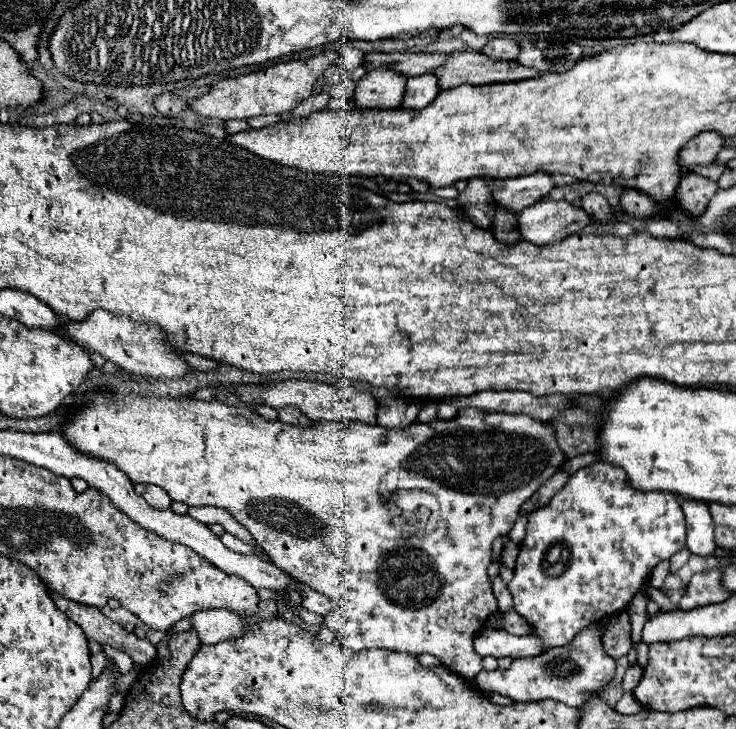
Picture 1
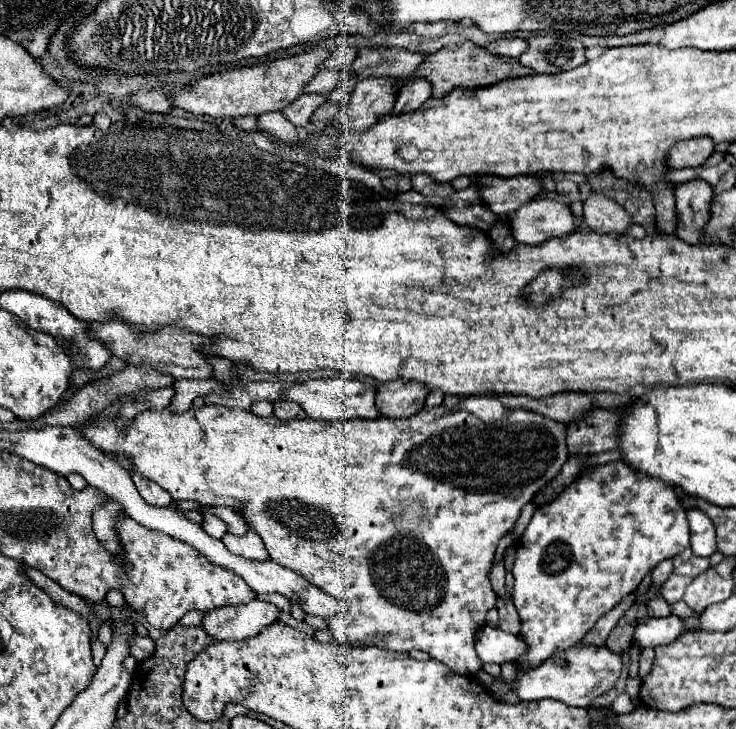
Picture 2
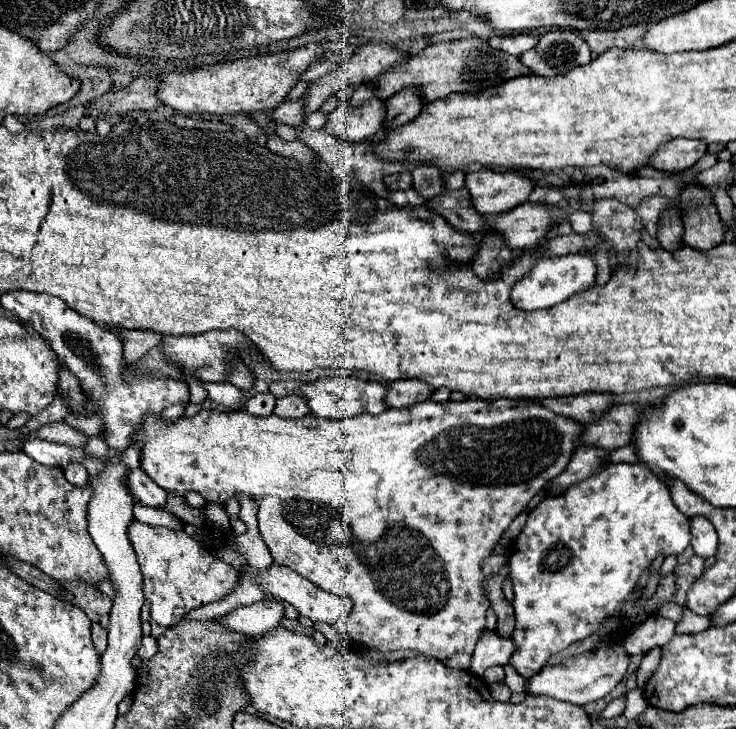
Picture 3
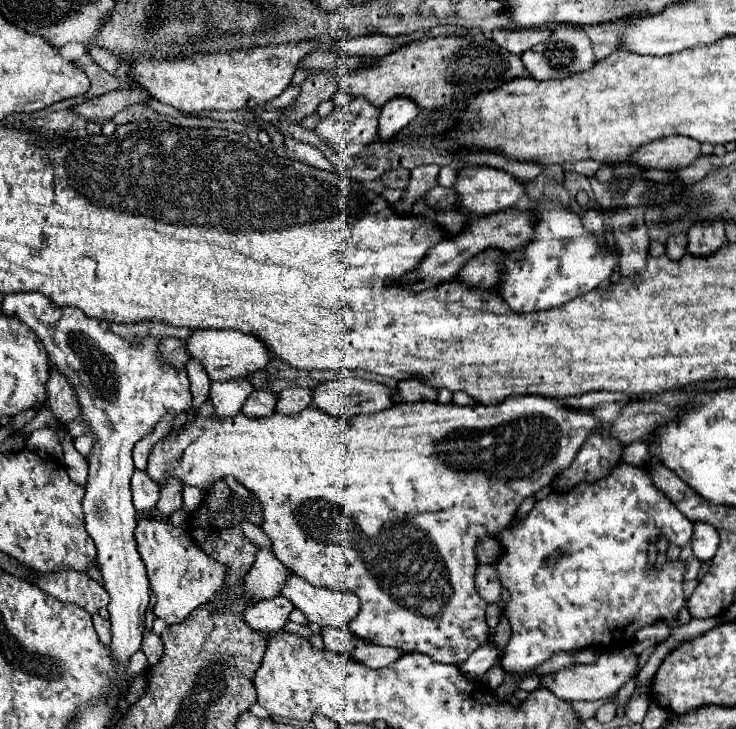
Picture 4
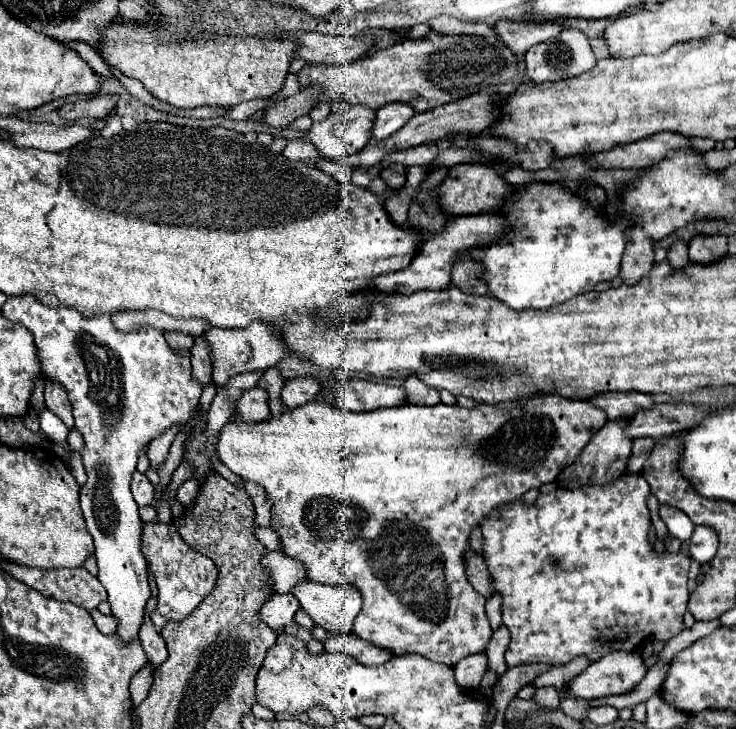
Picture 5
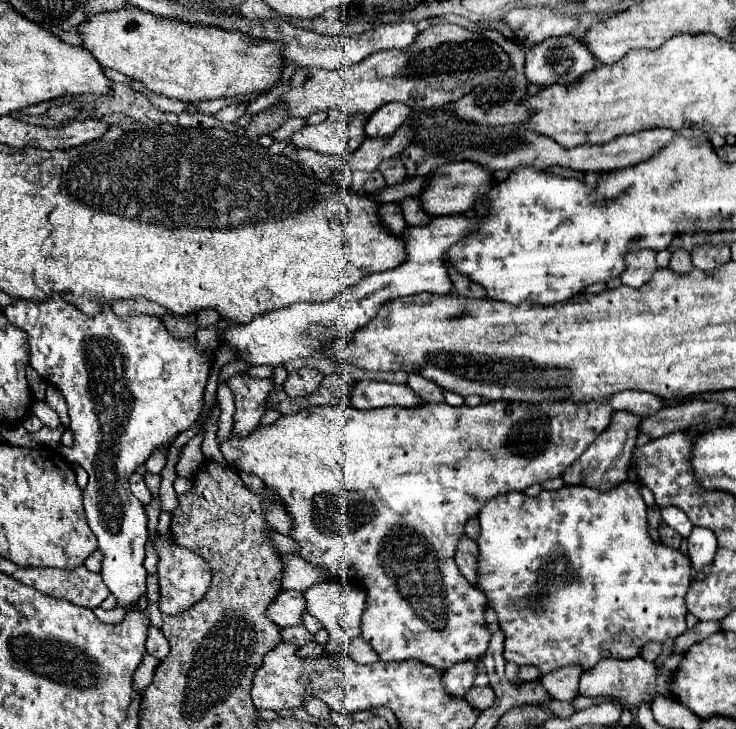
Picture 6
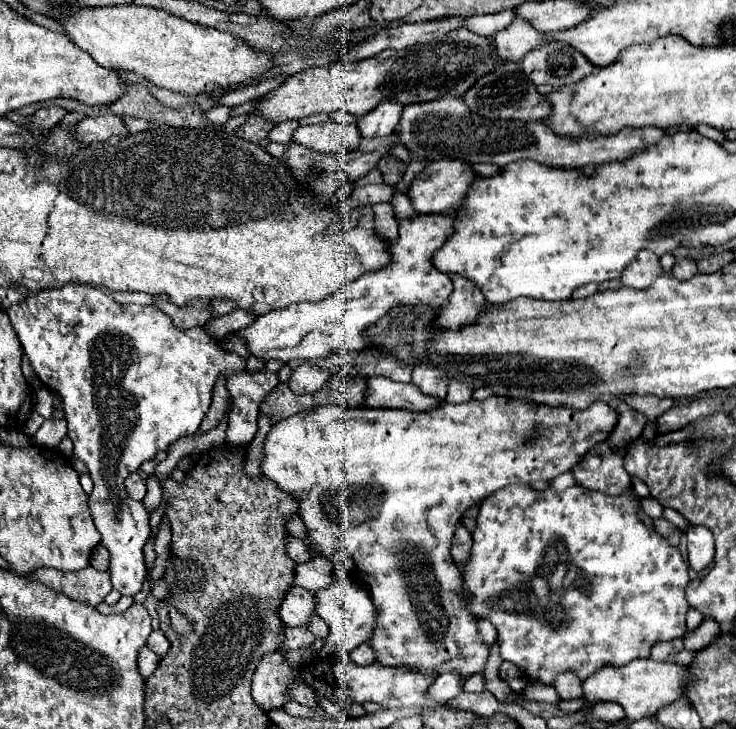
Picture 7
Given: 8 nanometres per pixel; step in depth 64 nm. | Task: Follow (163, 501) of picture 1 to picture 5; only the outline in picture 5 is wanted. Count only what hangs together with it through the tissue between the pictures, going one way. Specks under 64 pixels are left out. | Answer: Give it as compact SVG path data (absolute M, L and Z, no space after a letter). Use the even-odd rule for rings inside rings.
M134 472L132 474L132 494L134 494L134 500L138 506L152 506L154 504L154 486L150 484L150 480L140 474L140 472Z

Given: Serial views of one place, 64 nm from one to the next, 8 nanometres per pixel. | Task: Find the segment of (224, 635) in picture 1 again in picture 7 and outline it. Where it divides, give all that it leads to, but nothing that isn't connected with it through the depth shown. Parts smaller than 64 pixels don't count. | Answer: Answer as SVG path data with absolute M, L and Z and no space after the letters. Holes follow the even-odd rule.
M290 588L278 608L278 618L284 626L302 626L310 622L310 616L314 614L314 600L312 592L304 588Z

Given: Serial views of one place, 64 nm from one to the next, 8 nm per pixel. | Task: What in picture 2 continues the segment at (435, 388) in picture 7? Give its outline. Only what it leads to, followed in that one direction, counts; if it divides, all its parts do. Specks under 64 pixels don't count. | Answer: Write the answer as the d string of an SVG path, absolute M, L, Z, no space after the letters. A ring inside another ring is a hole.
M394 380L392 384L380 384L376 390L376 408L382 418L404 420L420 412L426 400L422 384L404 384L404 380Z

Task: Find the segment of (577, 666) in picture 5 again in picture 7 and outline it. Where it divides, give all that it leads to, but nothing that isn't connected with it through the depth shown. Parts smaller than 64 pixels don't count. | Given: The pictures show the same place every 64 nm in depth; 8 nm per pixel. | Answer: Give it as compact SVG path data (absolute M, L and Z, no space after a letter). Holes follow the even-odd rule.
M562 672L554 680L554 690L558 692L560 700L572 700L582 696L582 682L580 678L576 678L576 672Z

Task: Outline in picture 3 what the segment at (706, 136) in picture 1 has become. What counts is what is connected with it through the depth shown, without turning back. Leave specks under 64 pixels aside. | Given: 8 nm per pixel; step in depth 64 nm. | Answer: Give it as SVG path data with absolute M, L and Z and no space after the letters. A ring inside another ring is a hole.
M676 138L656 156L652 156L652 166L658 170L668 170L668 172L680 172L690 166L694 166L704 154L706 154L706 142L704 140L688 140L688 138Z

